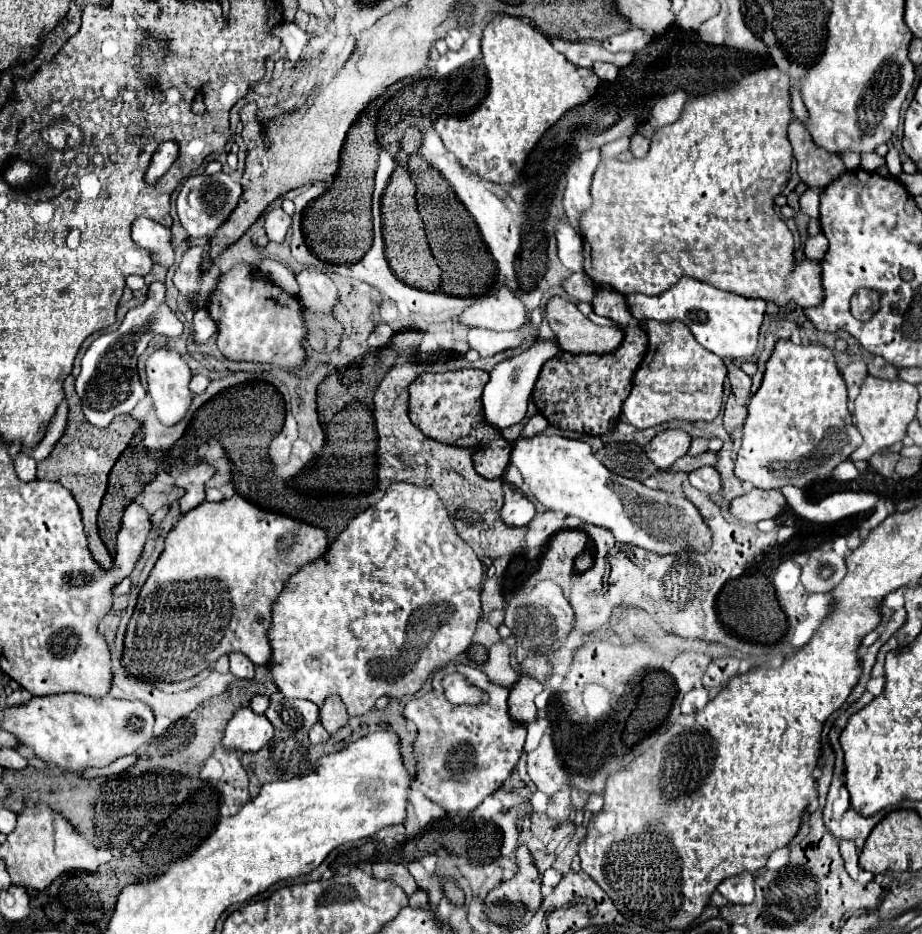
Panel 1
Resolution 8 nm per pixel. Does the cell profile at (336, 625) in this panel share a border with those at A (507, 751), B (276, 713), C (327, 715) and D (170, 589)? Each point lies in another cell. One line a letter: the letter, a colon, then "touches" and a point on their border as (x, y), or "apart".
A: touches (440, 668)
B: touches (300, 698)
C: touches (340, 700)
D: touches (278, 597)

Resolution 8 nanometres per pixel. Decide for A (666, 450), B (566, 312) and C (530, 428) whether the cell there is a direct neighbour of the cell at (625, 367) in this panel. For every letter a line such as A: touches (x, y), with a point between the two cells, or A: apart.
A: apart
B: touches (597, 352)
C: touches (544, 417)

